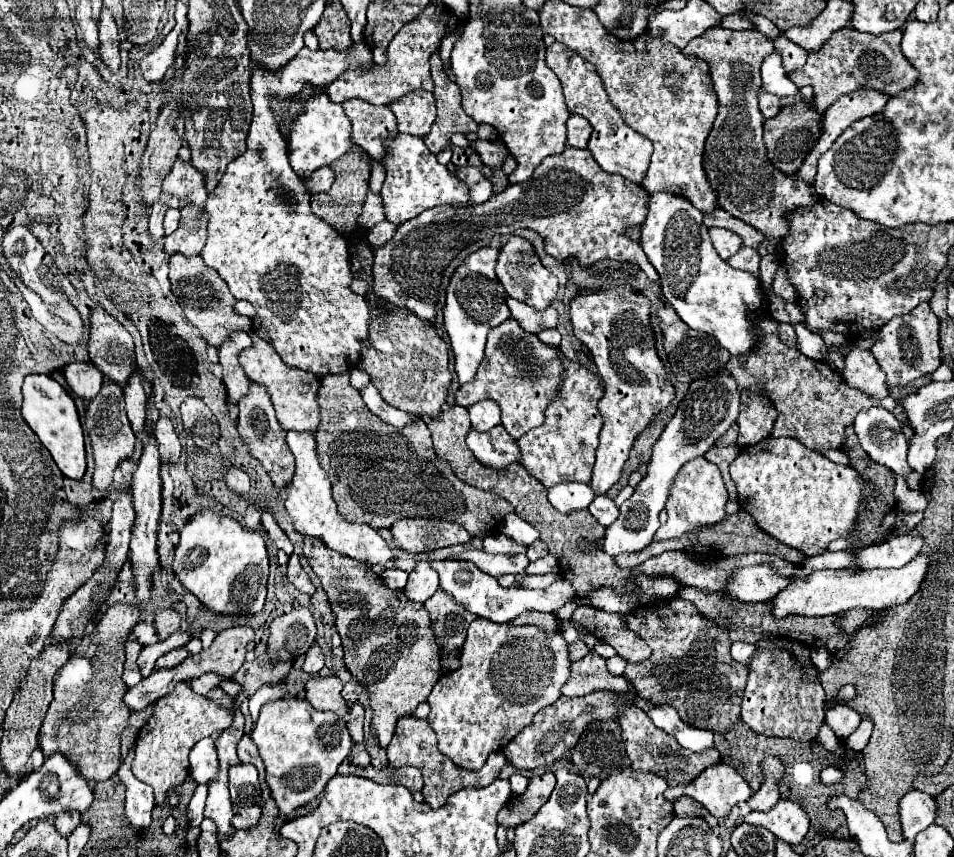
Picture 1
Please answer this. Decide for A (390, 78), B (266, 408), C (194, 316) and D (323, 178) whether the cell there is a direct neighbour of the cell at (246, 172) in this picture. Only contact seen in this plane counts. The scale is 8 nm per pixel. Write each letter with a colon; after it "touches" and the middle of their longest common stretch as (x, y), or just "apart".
A: touches (349, 69)
B: apart
C: touches (218, 275)
D: touches (307, 189)

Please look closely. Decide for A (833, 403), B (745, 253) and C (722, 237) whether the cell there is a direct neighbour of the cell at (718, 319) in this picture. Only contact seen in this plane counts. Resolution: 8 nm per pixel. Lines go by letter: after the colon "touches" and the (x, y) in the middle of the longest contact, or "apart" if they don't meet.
A: touches (741, 353)
B: touches (741, 269)
C: touches (714, 246)

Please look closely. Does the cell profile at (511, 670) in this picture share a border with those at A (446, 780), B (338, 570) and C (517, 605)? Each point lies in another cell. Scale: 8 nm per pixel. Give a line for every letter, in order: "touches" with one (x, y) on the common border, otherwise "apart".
A: touches (450, 758)
B: touches (434, 685)
C: touches (493, 621)

